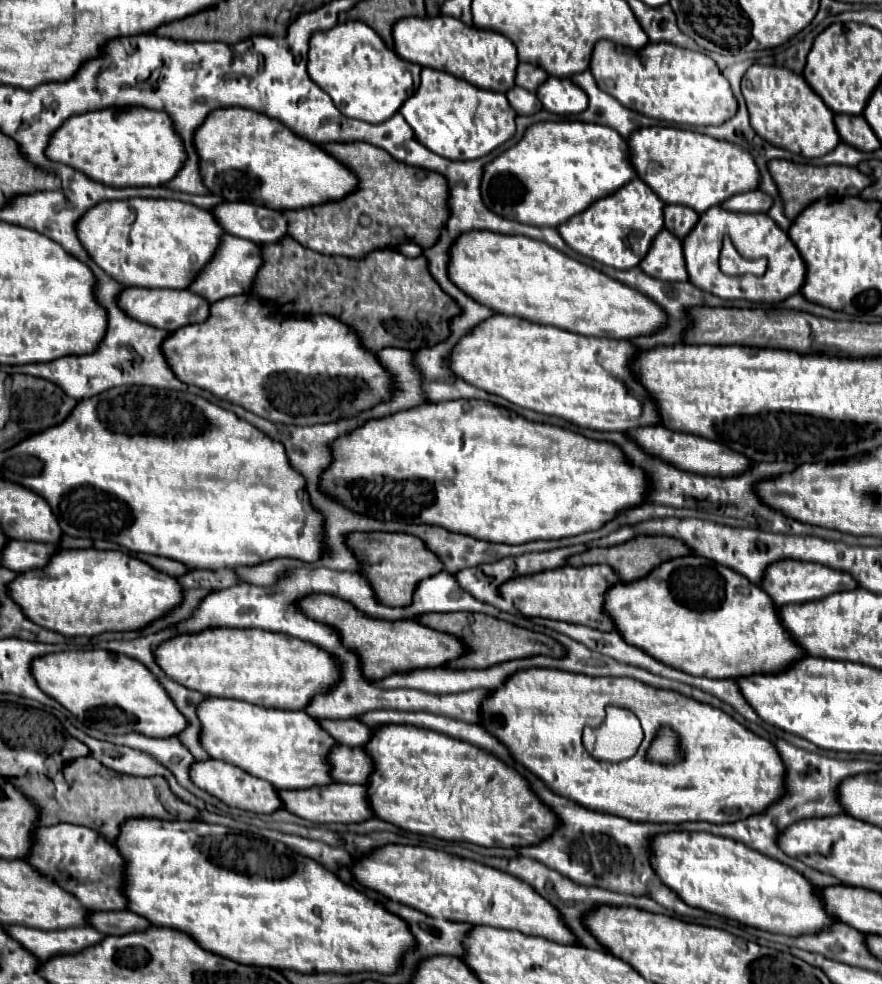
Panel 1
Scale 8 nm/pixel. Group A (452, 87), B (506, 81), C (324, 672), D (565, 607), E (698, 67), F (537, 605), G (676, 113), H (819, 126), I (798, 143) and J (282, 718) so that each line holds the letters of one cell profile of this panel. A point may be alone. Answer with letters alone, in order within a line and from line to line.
A
B
C
D F
E G
H I
J

